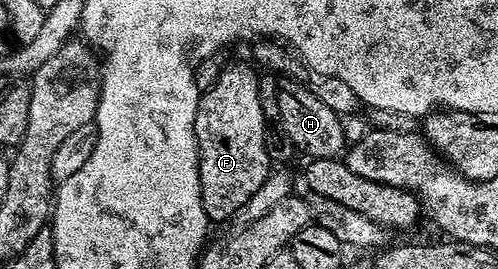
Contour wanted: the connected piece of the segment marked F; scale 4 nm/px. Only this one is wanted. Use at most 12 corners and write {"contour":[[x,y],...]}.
{"contour":[[225,63],[194,118],[202,206],[231,221],[270,171],[260,76]]}

